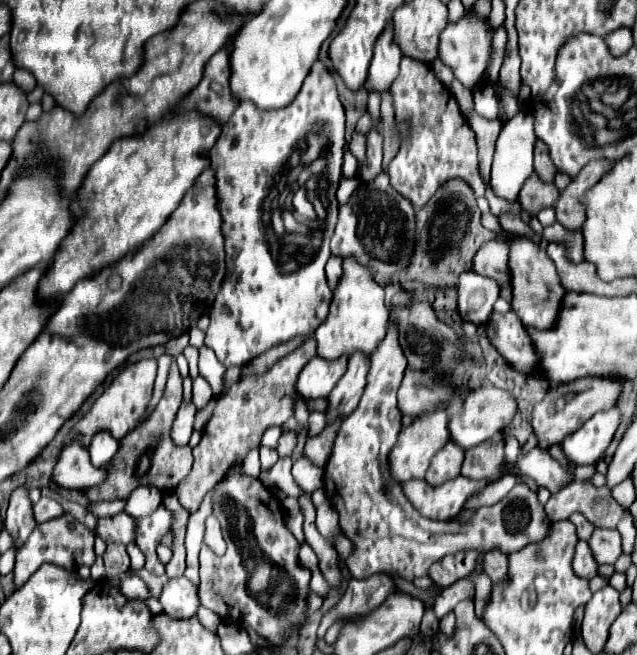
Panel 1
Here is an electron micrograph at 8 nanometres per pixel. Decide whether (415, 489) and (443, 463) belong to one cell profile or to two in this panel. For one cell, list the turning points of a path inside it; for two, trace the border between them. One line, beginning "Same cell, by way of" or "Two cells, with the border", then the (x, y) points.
Two cells, with the border (425, 479), (426, 482), (439, 486), (461, 475)

